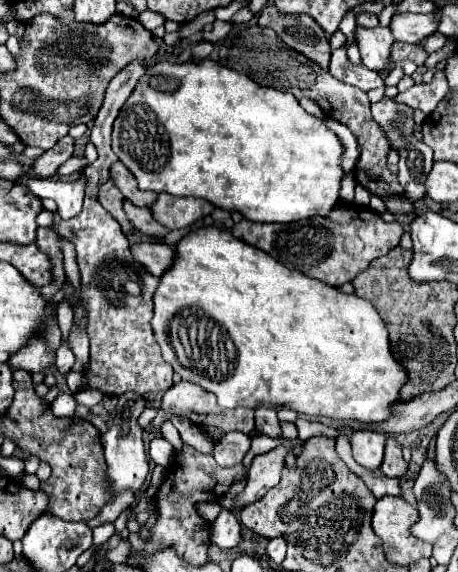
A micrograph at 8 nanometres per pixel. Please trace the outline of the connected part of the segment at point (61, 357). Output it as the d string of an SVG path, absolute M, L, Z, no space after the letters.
M63 340L61 346L57 348L55 366L57 366L57 370L59 370L61 374L67 374L67 372L71 370L73 362L75 362L75 354L73 354L73 350L71 350L71 346L69 346L69 340Z

